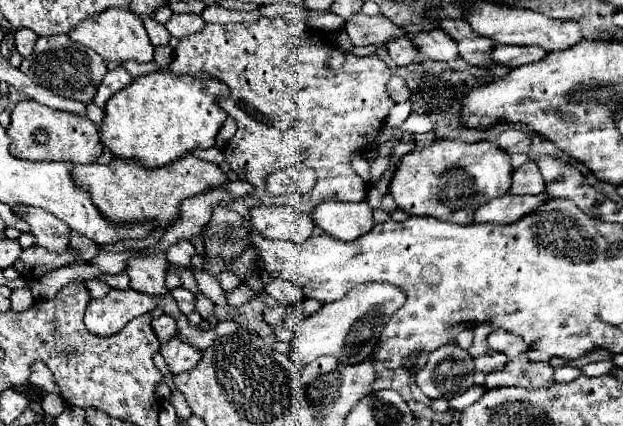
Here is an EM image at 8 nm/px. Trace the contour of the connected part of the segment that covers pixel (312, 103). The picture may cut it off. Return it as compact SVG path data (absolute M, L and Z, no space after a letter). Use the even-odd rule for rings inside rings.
M260 17L256 19L254 23L226 23L226 25L216 25L216 23L206 23L202 27L202 31L190 35L190 37L184 37L180 39L178 47L174 49L174 61L170 63L168 67L170 73L174 75L200 75L206 73L218 81L222 81L224 85L228 85L230 89L230 95L226 99L218 99L218 105L230 115L236 119L236 133L234 137L230 139L230 143L224 147L224 155L226 155L226 161L230 163L232 171L246 171L246 181L252 183L256 187L254 191L254 197L260 201L260 205L292 205L294 209L300 209L302 213L312 213L316 205L320 205L322 201L366 201L366 193L368 193L368 183L364 183L364 179L352 169L350 165L350 157L354 153L354 149L366 149L366 145L374 143L374 137L380 133L382 125L384 125L384 119L388 115L388 111L392 109L394 101L388 97L386 93L386 81L390 79L392 71L386 63L378 63L376 55L374 57L354 57L352 53L344 53L320 39L316 39L316 33L312 33L308 27L298 27L294 23L286 23L284 19L280 17L274 17L274 19L268 19L268 17ZM298 163L304 163L308 167L312 167L316 173L318 173L318 181L314 185L314 189L306 195L270 195L266 193L266 177L278 169L286 169L290 165L298 165Z

